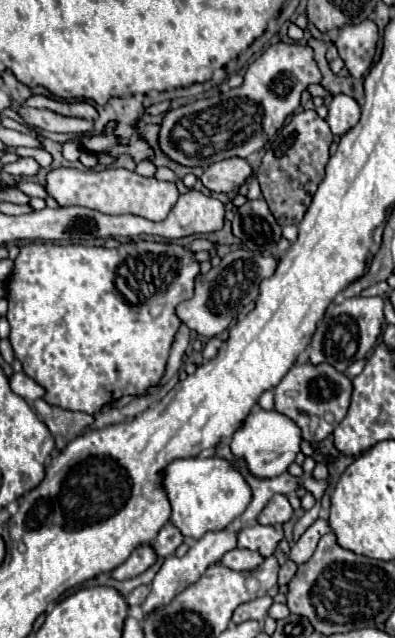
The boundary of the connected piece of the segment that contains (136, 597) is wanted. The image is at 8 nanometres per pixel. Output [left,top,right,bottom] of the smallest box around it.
[126,586,150,606]

